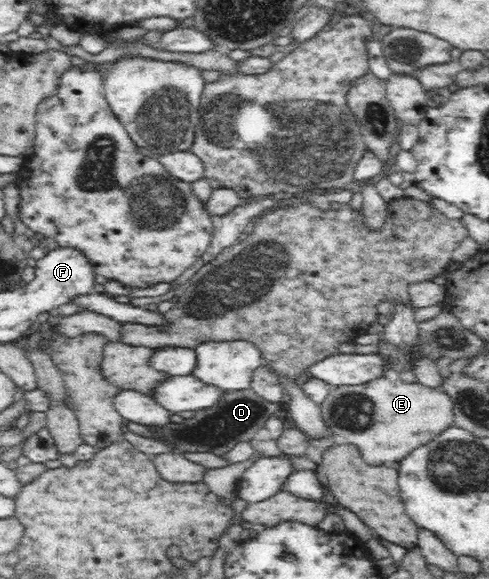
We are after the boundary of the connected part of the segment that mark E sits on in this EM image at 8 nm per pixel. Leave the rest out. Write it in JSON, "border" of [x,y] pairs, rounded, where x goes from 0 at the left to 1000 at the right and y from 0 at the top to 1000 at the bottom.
{"border":[[[779,653],[730,668],[681,670],[654,705],[675,744],[699,762],[730,769],[742,793],[763,805],[820,796],[840,779],[881,765],[910,741],[930,736],[926,693],[902,667],[875,668],[818,655]]]}

